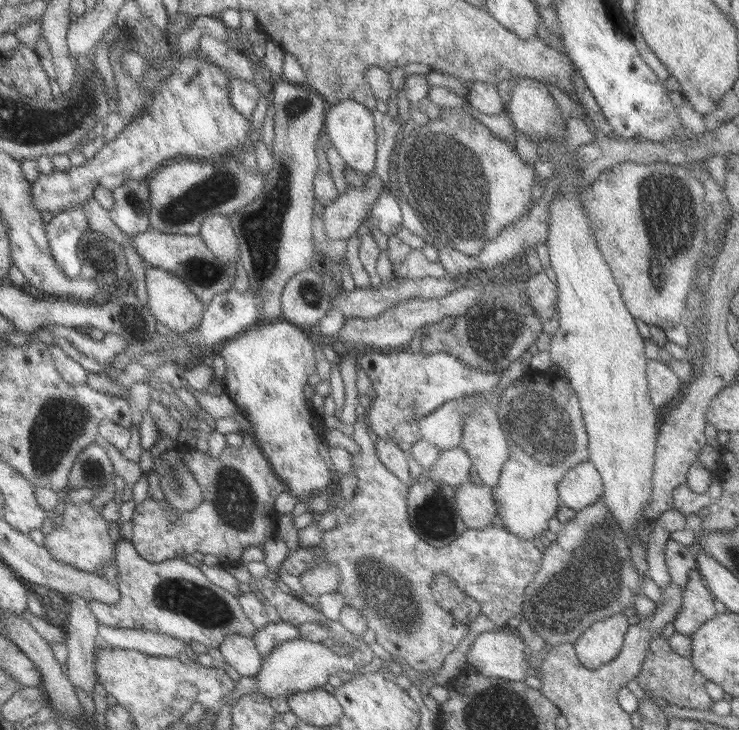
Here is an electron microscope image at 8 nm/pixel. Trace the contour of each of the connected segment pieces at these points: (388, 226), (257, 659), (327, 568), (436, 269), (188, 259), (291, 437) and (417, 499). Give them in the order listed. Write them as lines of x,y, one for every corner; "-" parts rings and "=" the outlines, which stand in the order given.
387,188
381,189
377,199
370,206
370,217
366,217
361,223
365,223
367,231
372,236
373,228
380,230
387,237
393,235
398,227
401,227
401,212
397,201
=
231,634
217,646
223,660
242,676
254,676
261,668
261,655
251,637
=
318,562
310,569
299,573
298,581
303,592
309,596
318,597
320,594
333,593
337,583
339,583
337,566
327,564
327,562
=
411,249
406,258
397,265
392,266
392,273
399,279
416,280
424,277
443,279
445,270
435,262
428,262
417,250
=
148,227
141,233
131,235
130,244
145,265
174,275
203,306
216,295
230,290
235,279
234,266
219,263
203,245
198,234
185,236
163,233
=
280,320
265,325
255,324
235,338
227,340
220,351
225,370
225,394
245,420
257,447
267,459
275,476
285,485
286,492
297,500
320,492
329,493
331,485
329,468
317,450
318,441
324,440
324,425
321,418
307,405
301,391
303,385
309,383
308,377
315,374
316,370
311,348
312,341
307,338
305,329
=
428,469
423,471
407,490
406,515
417,537
421,537
424,542
434,547
451,543
466,530
462,518
456,514
455,487
433,482

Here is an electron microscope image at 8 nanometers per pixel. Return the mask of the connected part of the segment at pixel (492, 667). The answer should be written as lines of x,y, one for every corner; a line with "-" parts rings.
511,630
478,634
466,652
466,660
485,678
523,681
530,673
525,642

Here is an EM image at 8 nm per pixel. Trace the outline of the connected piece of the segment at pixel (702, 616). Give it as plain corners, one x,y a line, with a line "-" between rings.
691,569
681,591
681,607
672,622
674,632
690,637
703,621
716,615
713,600
701,575
696,569

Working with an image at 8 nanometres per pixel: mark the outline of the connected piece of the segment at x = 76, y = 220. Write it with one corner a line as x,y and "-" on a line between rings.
79,208
63,209
44,224
48,252
56,268
70,280
80,277
80,263
76,254
81,233
89,229
87,218

